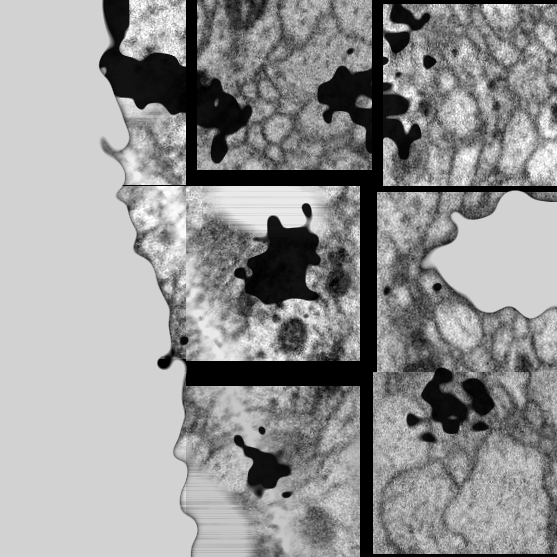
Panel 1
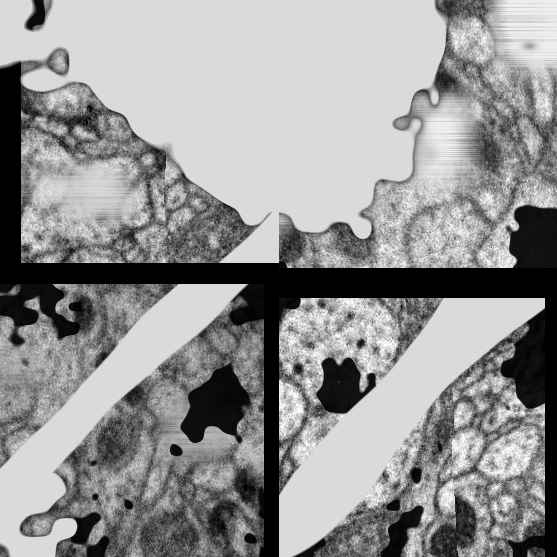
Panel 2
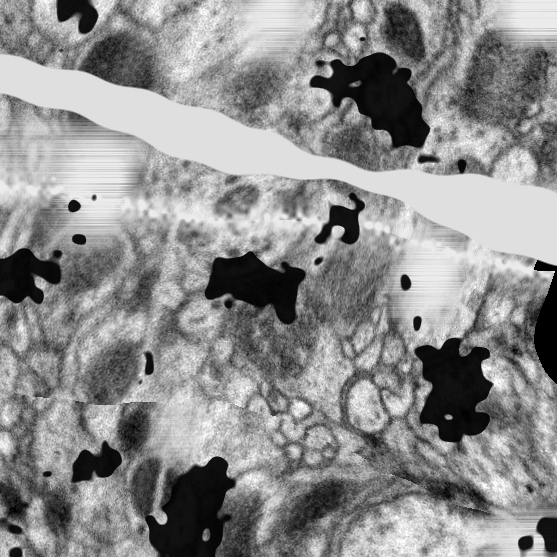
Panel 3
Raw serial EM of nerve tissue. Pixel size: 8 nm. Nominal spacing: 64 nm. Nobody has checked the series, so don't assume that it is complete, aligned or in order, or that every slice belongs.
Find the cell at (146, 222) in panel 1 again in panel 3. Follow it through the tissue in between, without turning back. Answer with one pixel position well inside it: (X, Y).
(395, 404)

